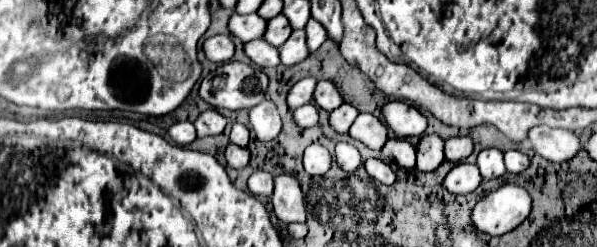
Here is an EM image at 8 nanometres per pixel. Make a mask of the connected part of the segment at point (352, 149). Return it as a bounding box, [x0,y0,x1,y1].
[335,141,361,173]

